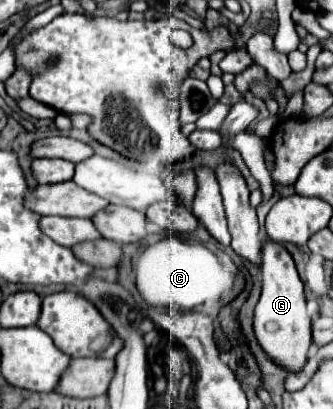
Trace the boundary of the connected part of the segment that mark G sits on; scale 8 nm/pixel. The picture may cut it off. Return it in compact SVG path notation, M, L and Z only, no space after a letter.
M272 239L262 243L260 251L260 271L262 271L262 295L254 313L254 333L266 351L278 365L296 373L304 367L308 349L312 345L310 317L306 313L306 297L304 285L298 277L296 265L288 249Z

